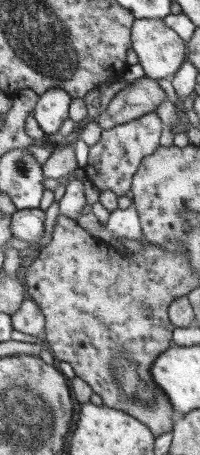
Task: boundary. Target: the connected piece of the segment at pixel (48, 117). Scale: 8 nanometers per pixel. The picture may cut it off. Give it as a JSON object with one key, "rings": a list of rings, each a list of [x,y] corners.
{"rings":[[[49,88],[39,96],[33,114],[45,137],[53,137],[60,130],[71,103],[72,97],[61,88]]]}

